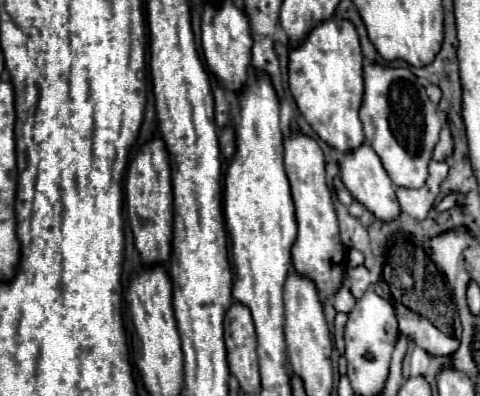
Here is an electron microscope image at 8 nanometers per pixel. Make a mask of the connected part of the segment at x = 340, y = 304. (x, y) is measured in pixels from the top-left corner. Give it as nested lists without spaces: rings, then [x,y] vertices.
[[[340,287],[340,291],[338,291],[336,297],[334,297],[334,309],[336,309],[336,311],[342,311],[342,313],[350,313],[352,307],[354,307],[354,303],[356,303],[356,299],[354,299],[354,295],[350,293],[350,289]]]

